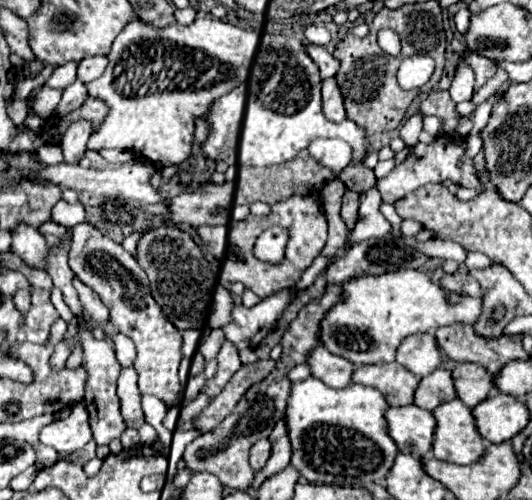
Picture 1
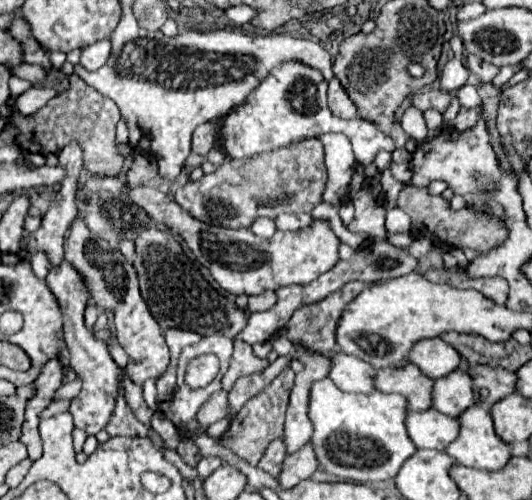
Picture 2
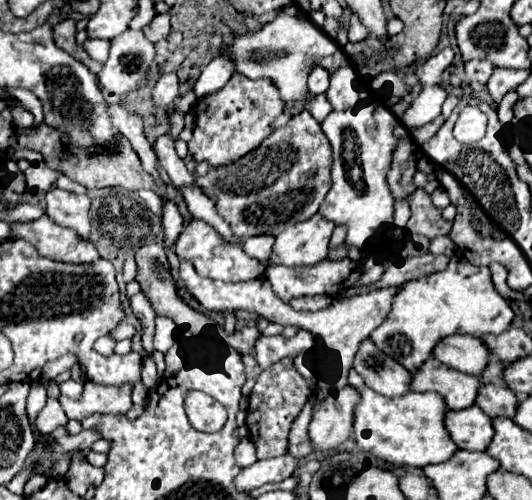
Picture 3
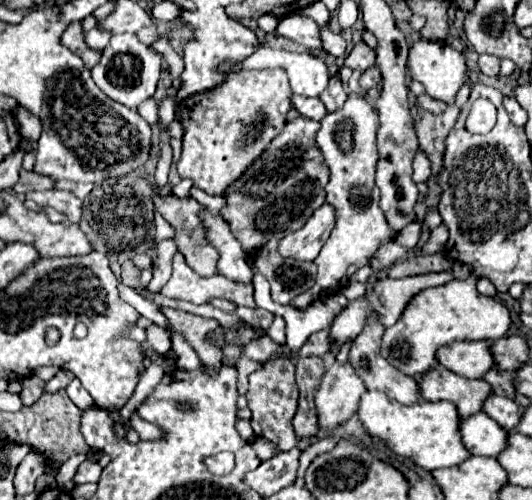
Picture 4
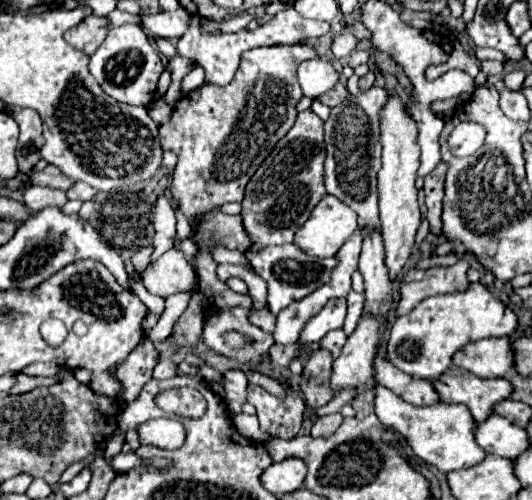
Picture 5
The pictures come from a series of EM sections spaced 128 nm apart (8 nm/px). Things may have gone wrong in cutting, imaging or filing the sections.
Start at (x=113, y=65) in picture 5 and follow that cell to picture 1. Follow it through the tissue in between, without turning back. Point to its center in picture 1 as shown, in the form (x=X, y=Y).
(x=92, y=68)

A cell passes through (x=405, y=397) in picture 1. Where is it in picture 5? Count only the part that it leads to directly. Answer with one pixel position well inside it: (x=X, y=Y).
(x=455, y=386)

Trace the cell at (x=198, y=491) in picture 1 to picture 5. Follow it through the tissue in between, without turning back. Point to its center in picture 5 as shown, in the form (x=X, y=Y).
(x=286, y=477)

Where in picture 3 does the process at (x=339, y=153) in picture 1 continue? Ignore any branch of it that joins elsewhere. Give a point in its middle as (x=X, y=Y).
(x=320, y=107)

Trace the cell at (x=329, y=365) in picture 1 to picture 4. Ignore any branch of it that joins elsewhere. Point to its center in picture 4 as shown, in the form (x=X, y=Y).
(x=377, y=374)

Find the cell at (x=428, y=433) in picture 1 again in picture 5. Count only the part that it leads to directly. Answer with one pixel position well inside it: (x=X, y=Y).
(x=498, y=436)

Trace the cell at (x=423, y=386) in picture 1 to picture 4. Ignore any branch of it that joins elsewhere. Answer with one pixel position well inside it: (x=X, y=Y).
(x=507, y=414)

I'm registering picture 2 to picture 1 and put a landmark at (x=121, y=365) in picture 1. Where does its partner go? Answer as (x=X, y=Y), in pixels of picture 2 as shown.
(x=112, y=363)

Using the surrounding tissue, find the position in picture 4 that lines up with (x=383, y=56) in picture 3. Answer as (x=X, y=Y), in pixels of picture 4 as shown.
(x=391, y=49)

